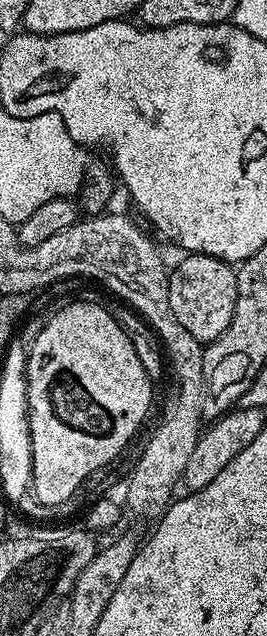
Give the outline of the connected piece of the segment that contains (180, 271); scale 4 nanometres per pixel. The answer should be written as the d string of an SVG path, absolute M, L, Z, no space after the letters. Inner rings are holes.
M186 254L178 265L173 265L169 273L168 302L172 306L172 314L176 314L176 322L192 334L203 346L211 340L220 338L224 330L228 330L228 322L232 322L232 310L236 310L236 278L237 271L227 261L217 260L211 256Z

